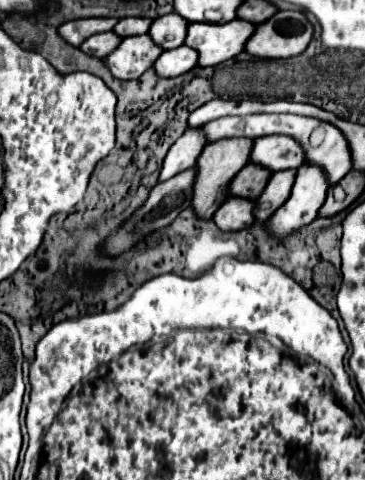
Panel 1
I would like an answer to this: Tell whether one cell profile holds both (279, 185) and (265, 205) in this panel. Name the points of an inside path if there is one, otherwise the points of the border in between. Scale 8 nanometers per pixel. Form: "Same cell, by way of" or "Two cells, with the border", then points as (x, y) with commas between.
Same cell, by way of (269, 195)

